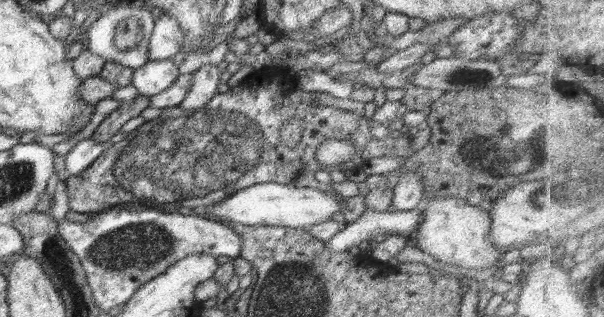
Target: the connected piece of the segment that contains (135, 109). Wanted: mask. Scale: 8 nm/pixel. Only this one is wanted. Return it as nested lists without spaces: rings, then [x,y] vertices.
[[[138,95],[132,101],[122,101],[118,108],[110,112],[107,117],[99,124],[90,139],[98,143],[110,140],[114,134],[126,124],[131,118],[138,116],[141,112],[150,106],[150,97]]]

